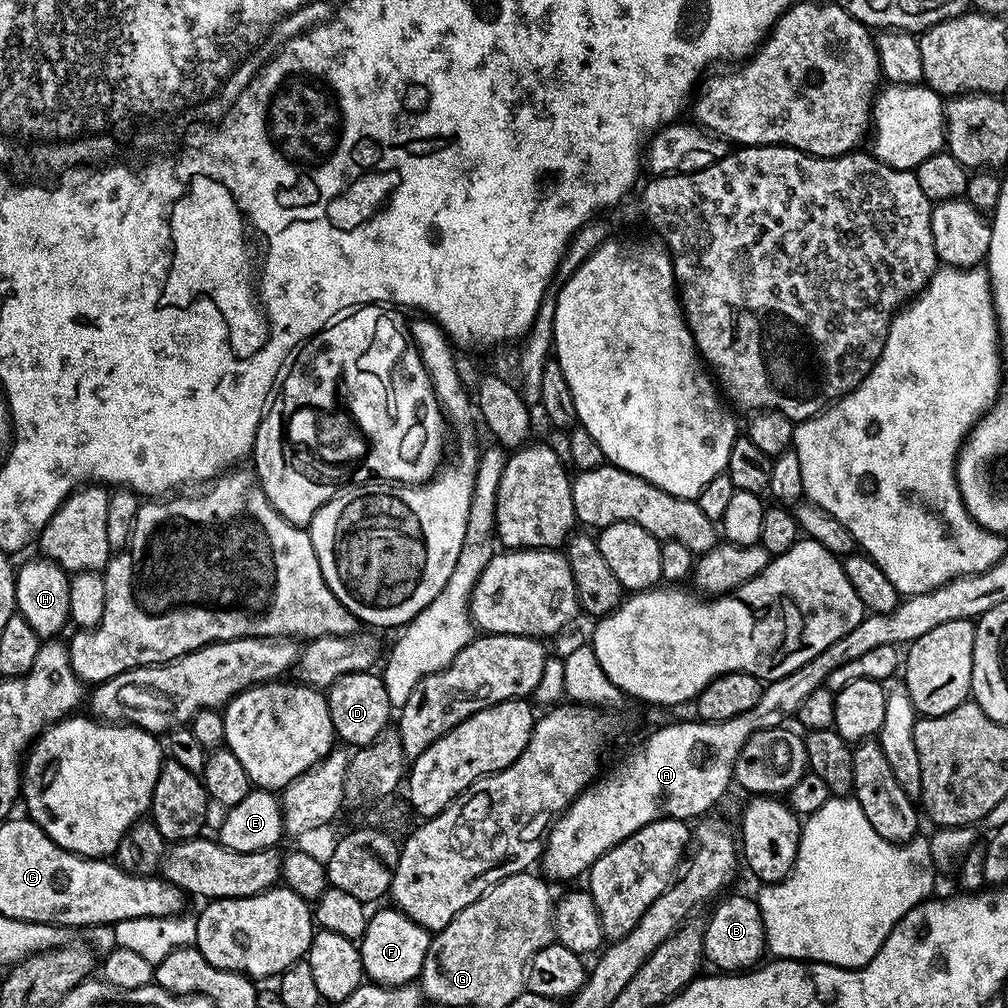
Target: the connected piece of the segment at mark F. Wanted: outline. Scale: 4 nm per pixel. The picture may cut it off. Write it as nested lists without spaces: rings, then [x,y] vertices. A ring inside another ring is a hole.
[[[387,906],[381,912],[373,911],[368,917],[364,936],[358,941],[364,975],[373,984],[383,984],[385,988],[398,988],[413,983],[419,977],[430,950],[433,933],[418,926],[405,912],[395,906]]]

